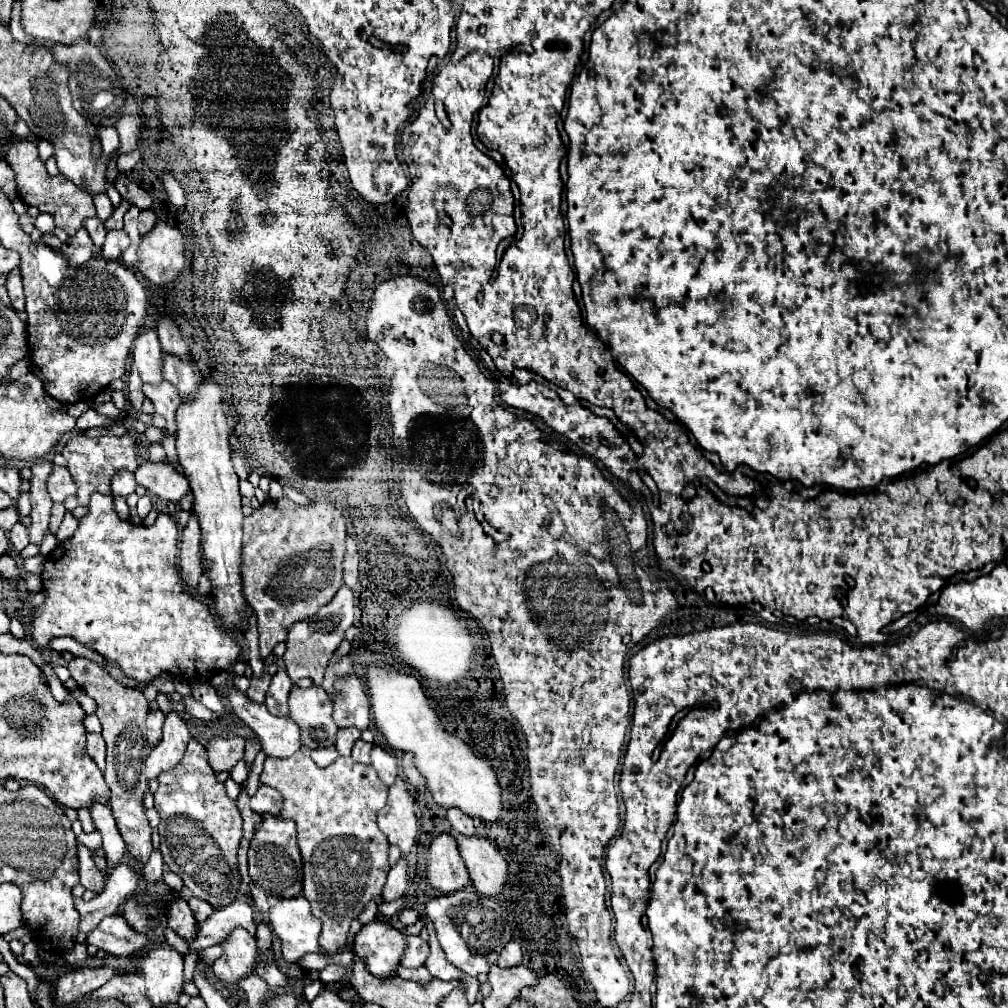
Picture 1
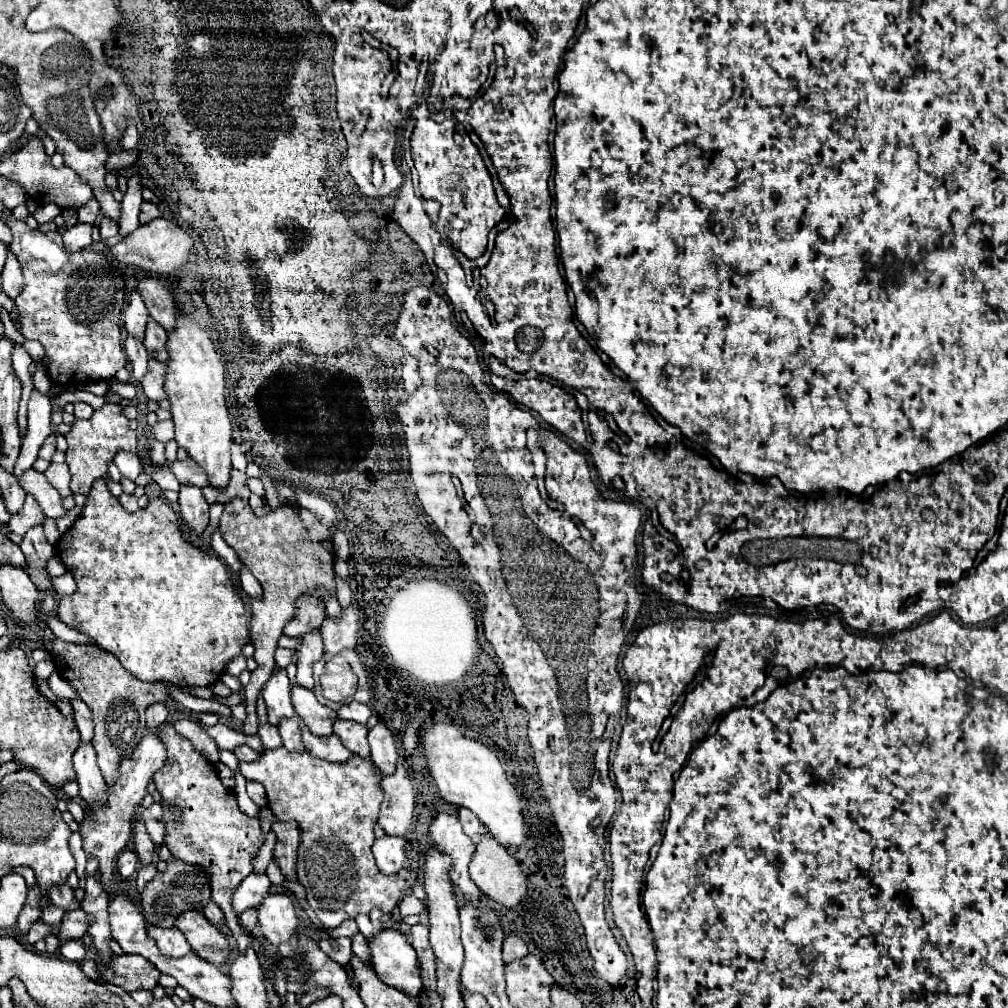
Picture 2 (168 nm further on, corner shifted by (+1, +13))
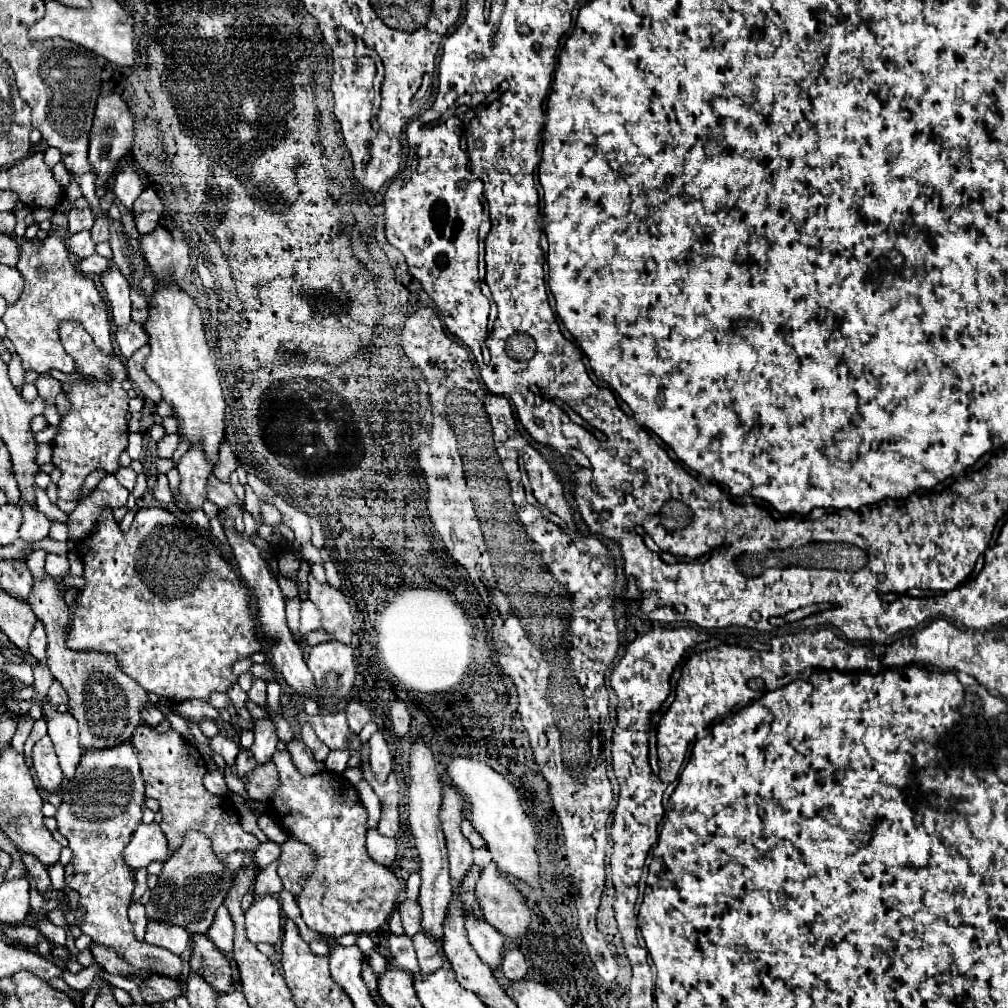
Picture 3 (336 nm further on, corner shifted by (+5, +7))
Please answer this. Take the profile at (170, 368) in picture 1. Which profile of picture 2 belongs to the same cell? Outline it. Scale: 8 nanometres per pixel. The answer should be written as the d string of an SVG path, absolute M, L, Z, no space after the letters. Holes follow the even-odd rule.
M149 318L147 322L147 330L145 330L145 340L143 344L147 346L147 352L159 360L159 362L167 362L167 350L165 350L165 344L167 344L167 332L161 324L157 324L153 318Z

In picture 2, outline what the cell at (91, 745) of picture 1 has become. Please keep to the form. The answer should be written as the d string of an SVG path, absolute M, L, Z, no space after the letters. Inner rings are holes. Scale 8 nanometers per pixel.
M79 698L69 700L73 706L73 716L75 716L75 724L79 730L79 736L83 742L91 742L93 738L93 722L91 722L91 712L87 710L87 704L83 704Z

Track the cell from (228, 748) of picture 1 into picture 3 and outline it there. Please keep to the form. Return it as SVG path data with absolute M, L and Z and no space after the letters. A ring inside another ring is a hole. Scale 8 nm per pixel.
M267 762L267 764L257 764L253 770L251 770L251 776L247 776L245 780L245 788L247 788L247 794L253 798L253 800L263 800L263 802L269 802L275 788L277 788L277 774L275 774L275 764L273 762Z

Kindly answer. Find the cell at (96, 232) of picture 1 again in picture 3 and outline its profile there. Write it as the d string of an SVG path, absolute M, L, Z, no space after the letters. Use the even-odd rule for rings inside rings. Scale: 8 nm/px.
M73 208L67 216L69 216L69 234L93 228L93 214L89 208Z

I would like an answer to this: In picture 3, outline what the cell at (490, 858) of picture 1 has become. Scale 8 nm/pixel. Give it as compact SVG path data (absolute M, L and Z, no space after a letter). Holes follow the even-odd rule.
M493 862L481 870L475 896L485 920L499 932L511 940L517 940L525 934L531 922L531 912L525 904L525 898L509 882L509 878L493 866Z

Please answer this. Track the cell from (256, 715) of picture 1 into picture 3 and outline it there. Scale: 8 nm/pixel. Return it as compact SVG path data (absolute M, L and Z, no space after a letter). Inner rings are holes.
M301 740L287 742L287 752L291 754L291 760L293 760L293 764L297 766L297 770L301 774L317 774L317 772L323 772L325 770L325 764L323 762L317 762L311 756L311 750Z

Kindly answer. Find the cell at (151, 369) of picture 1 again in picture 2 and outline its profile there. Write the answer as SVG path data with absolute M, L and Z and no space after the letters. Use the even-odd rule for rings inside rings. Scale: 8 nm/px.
M133 290L129 294L129 302L127 308L123 312L123 326L129 334L135 334L137 338L143 338L143 330L147 326L147 308L143 304L143 298L139 298L139 294Z

